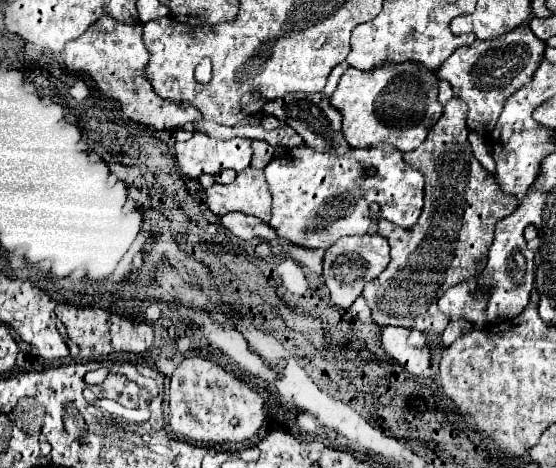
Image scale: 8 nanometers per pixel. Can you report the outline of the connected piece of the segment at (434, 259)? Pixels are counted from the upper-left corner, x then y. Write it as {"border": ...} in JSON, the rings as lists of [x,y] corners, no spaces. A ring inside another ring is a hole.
{"border":[[[452,97],[444,107],[442,119],[438,119],[432,125],[432,131],[428,131],[428,139],[418,149],[404,153],[404,161],[426,177],[426,187],[424,187],[426,195],[424,195],[422,215],[418,219],[418,225],[412,231],[406,231],[382,217],[378,219],[378,233],[386,237],[390,243],[390,263],[380,273],[380,277],[366,283],[362,297],[372,309],[372,321],[380,327],[392,325],[392,327],[418,329],[424,333],[442,333],[444,327],[448,325],[448,315],[438,311],[436,301],[450,287],[458,285],[454,283],[454,273],[458,273],[458,269],[470,269],[476,265],[482,271],[486,267],[488,247],[492,245],[492,239],[494,239],[494,225],[518,207],[518,199],[508,193],[500,193],[500,185],[496,183],[494,175],[484,171],[484,167],[474,159],[472,149],[468,147],[466,115],[468,115],[468,107],[464,107],[460,99]]]}

